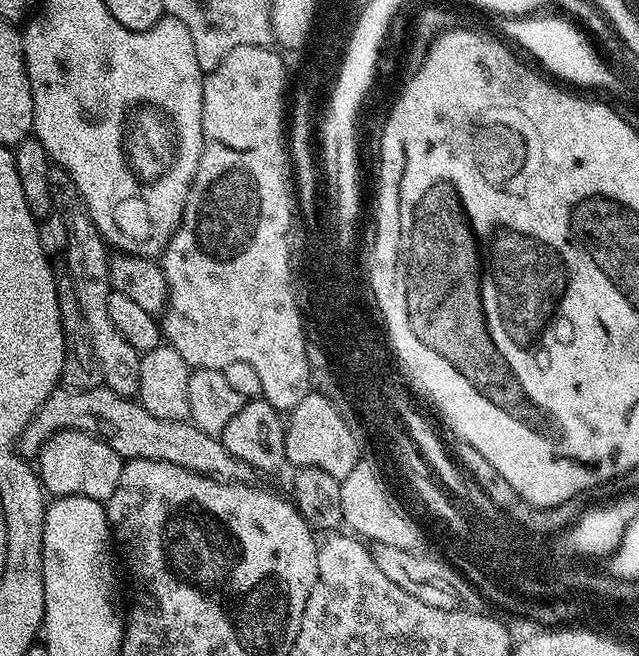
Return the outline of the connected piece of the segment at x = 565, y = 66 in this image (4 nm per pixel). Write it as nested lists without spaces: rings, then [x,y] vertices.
[[[550,14],[506,18],[499,31],[503,35],[507,35],[509,38],[506,38],[509,41],[516,40],[518,45],[528,50],[548,71],[553,73],[550,73],[553,77],[558,76],[576,86],[600,88],[602,92],[608,92],[613,85],[614,78],[610,76],[605,57],[602,58],[598,54],[597,50],[588,42],[590,40],[587,35],[573,21],[559,15],[556,16],[560,18],[546,15]]]

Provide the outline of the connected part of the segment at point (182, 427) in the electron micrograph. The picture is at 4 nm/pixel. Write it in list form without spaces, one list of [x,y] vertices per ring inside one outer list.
[[[63,386],[55,388],[46,402],[42,402],[39,412],[24,427],[18,441],[19,455],[24,458],[39,457],[42,446],[50,437],[71,428],[105,440],[125,461],[174,462],[174,466],[211,476],[213,480],[229,482],[248,482],[254,476],[254,469],[234,458],[219,438],[198,430],[188,420],[154,418],[154,414],[150,414],[150,410],[143,408],[135,399],[114,394],[114,390],[103,386],[90,390],[74,390]]]

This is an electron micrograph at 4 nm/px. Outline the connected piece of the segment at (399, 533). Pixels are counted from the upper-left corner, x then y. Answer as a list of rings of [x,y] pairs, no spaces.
[[[362,458],[340,481],[342,490],[343,527],[349,533],[372,544],[398,546],[400,550],[417,551],[424,543],[419,525],[404,508],[403,501],[393,491],[384,469],[375,459]]]

